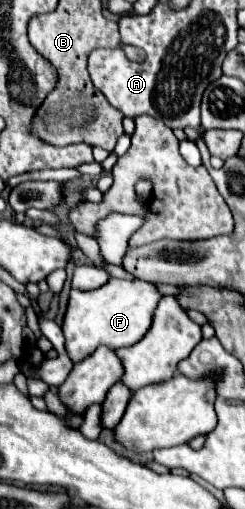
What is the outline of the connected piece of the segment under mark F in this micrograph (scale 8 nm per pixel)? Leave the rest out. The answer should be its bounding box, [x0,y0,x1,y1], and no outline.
[61,278,161,364]

